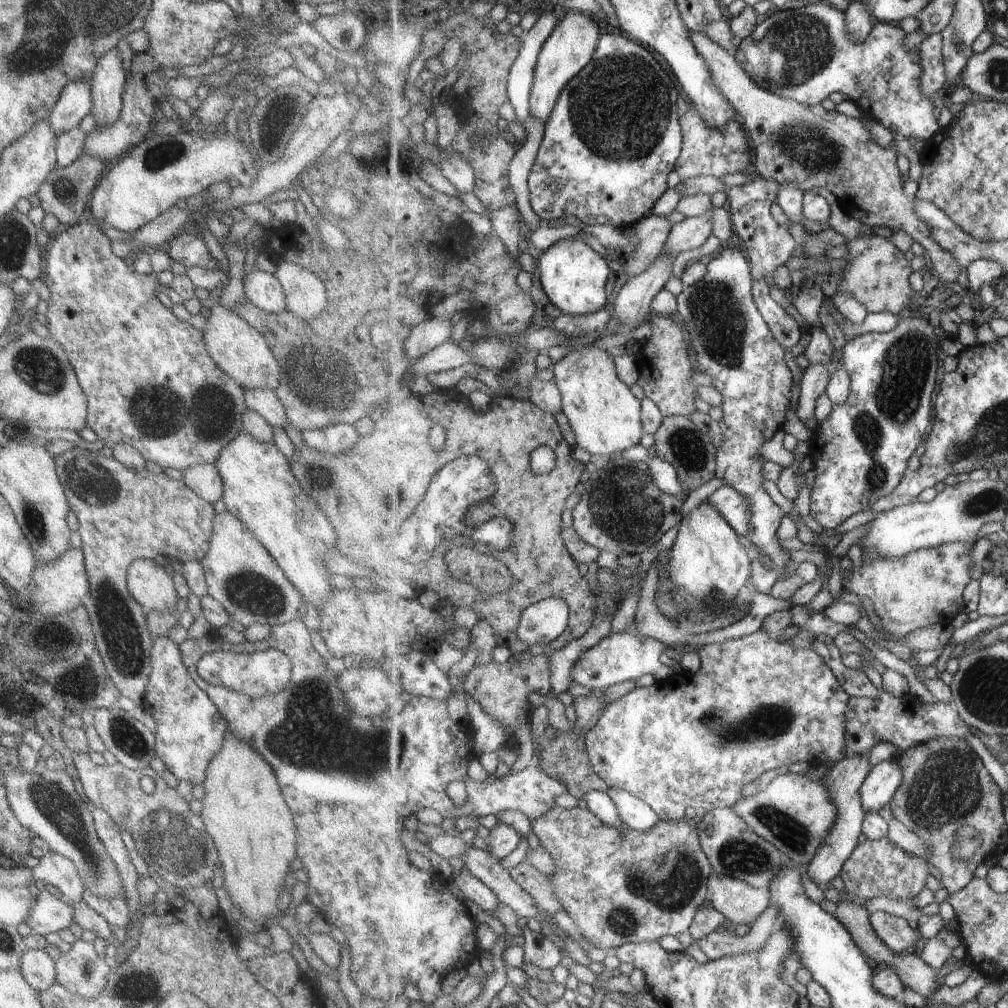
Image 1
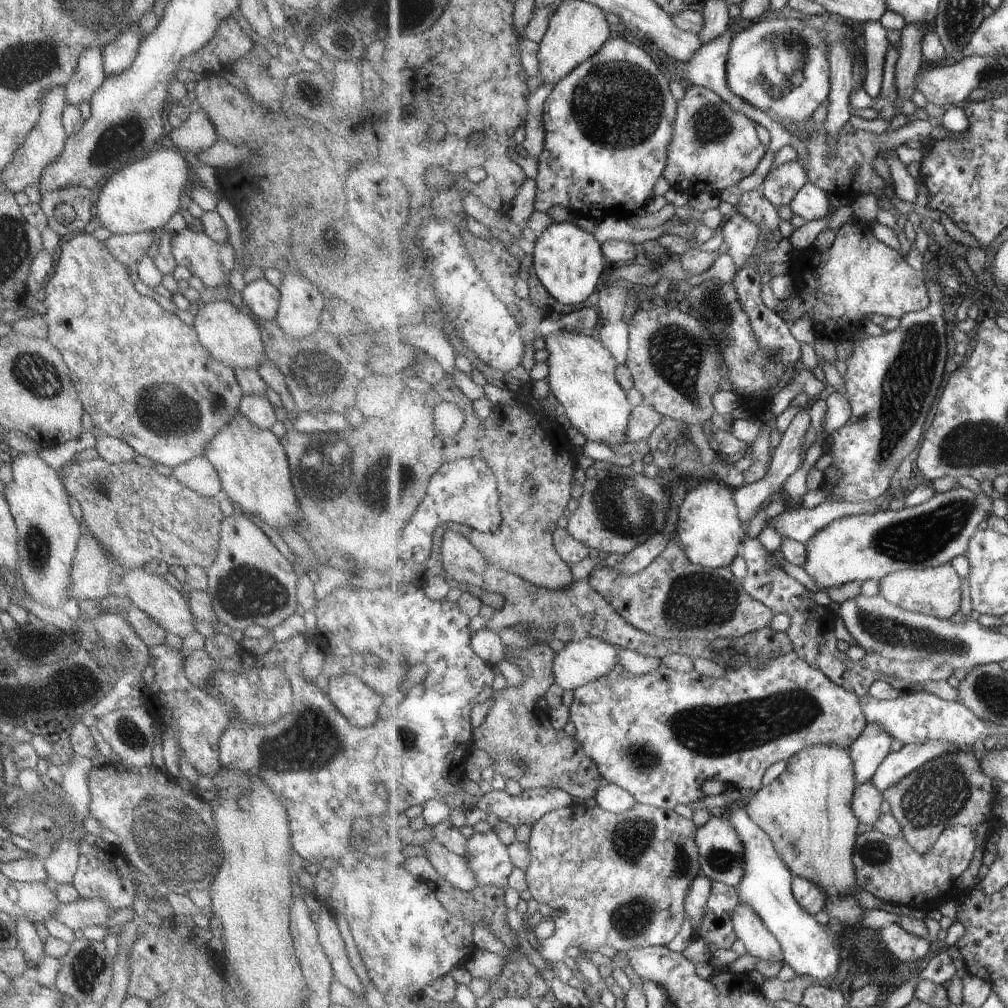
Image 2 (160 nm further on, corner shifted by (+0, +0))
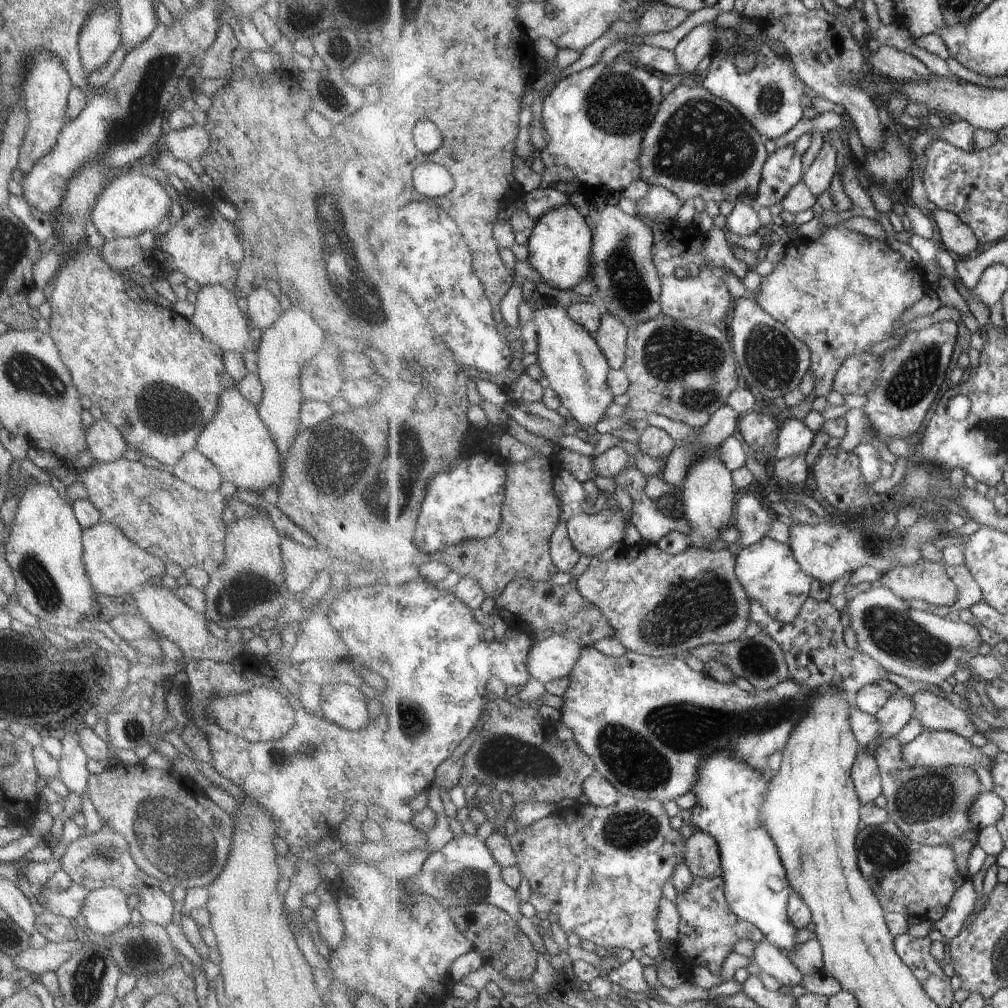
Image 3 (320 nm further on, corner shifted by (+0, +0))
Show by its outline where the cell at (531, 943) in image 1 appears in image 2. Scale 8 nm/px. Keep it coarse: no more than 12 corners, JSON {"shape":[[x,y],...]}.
{"shape":[[576,801],[528,840],[537,950],[666,946],[699,827]]}

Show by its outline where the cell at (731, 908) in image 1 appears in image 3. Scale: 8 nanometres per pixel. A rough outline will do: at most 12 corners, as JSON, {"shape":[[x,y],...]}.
{"shape":[[755,941],[762,972],[790,987],[803,984],[801,970],[779,946]]}

